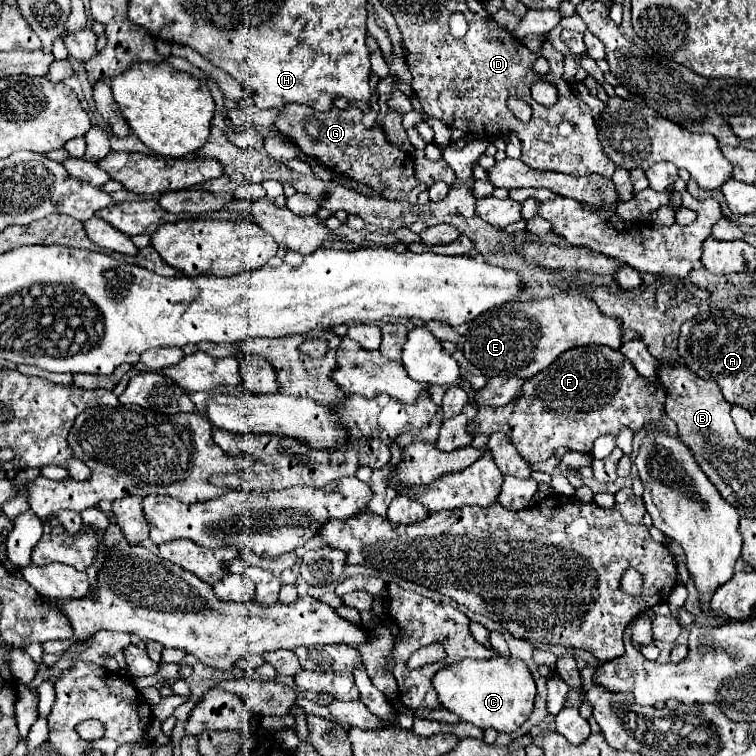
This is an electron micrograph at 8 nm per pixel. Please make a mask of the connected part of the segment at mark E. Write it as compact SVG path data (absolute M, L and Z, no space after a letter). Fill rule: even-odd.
M559 293L547 299L525 299L489 309L469 323L463 355L487 377L531 379L549 367L563 351L579 345L621 347L621 321L599 311L585 295Z

